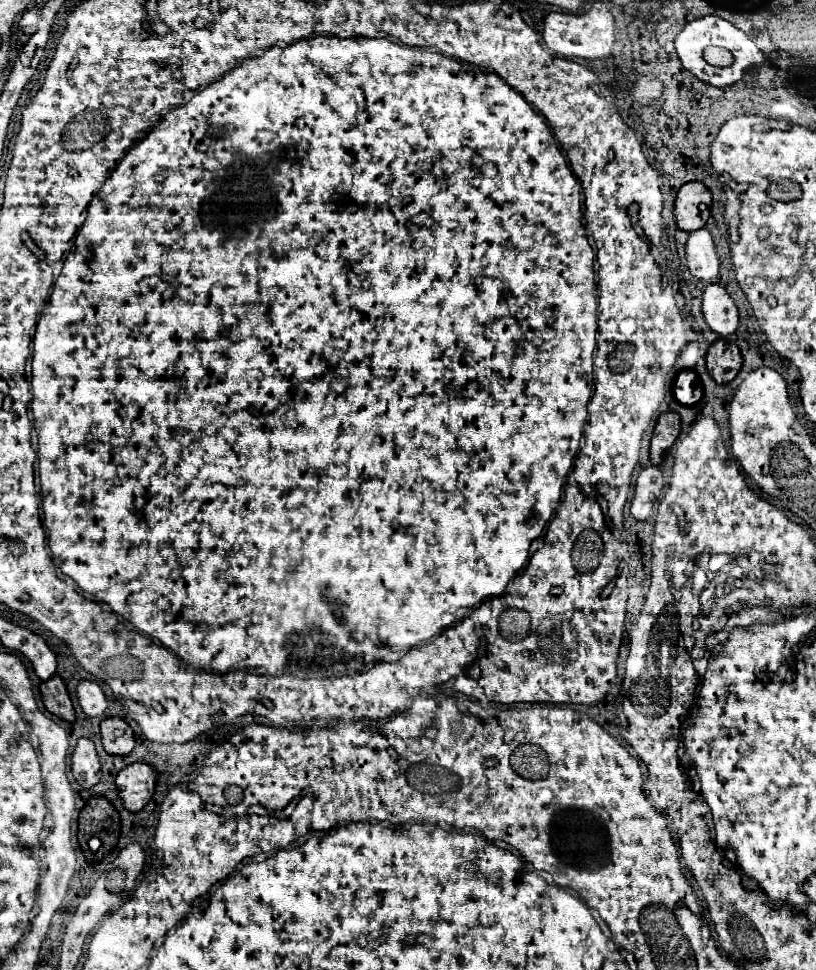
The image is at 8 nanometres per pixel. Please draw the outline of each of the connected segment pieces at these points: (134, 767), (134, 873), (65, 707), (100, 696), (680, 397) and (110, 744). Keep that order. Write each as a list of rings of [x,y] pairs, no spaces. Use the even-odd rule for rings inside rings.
[[[143,762],[129,764],[117,774],[115,784],[127,812],[139,812],[147,804],[153,794],[155,780],[155,770]]]
[[[129,844],[125,850],[119,852],[119,856],[107,864],[107,870],[123,870],[125,872],[125,896],[129,896],[135,888],[135,878],[139,876],[139,872],[143,870],[143,862],[145,862],[145,852],[139,844]]]
[[[57,674],[51,676],[49,680],[41,682],[39,690],[41,690],[41,698],[43,698],[43,704],[45,704],[47,712],[59,716],[65,722],[75,722],[75,712],[73,712],[73,706],[71,706],[71,698],[67,694],[67,688],[65,688],[63,680]]]
[[[91,680],[79,682],[77,698],[79,698],[79,706],[85,712],[85,716],[91,716],[91,718],[103,716],[103,712],[107,708],[107,698],[97,682],[91,682]]]
[[[681,370],[673,382],[673,396],[683,406],[693,406],[701,400],[703,388],[693,370]]]
[[[105,718],[101,722],[103,748],[111,756],[127,756],[135,746],[135,734],[131,726],[121,718]]]

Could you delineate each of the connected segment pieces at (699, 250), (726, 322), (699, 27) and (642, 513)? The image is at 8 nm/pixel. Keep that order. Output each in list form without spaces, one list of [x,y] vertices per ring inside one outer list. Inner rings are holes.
[[[701,228],[689,234],[685,244],[685,256],[687,256],[687,268],[691,276],[695,276],[697,280],[711,282],[717,276],[719,258],[709,230]]]
[[[709,284],[703,290],[703,296],[701,296],[701,312],[703,312],[705,324],[717,336],[725,338],[725,336],[729,336],[729,334],[733,334],[737,330],[737,324],[739,324],[737,306],[729,298],[729,294],[725,292],[723,286]]]
[[[703,16],[703,18],[697,18],[697,20],[685,24],[685,28],[675,38],[675,52],[677,52],[685,70],[689,70],[699,80],[703,80],[711,86],[719,86],[719,88],[729,86],[733,82],[739,82],[743,78],[743,70],[747,70],[749,66],[765,62],[765,56],[763,56],[763,52],[757,50],[755,42],[751,38],[747,38],[745,32],[741,32],[739,28],[735,28],[733,24],[729,24],[727,20],[723,20],[719,16]],[[705,46],[723,46],[723,48],[727,48],[733,54],[733,64],[727,66],[727,68],[715,68],[715,66],[707,64],[701,56]]]
[[[655,466],[641,470],[635,482],[635,494],[631,500],[631,516],[635,520],[647,520],[651,516],[653,504],[663,490],[663,474]]]

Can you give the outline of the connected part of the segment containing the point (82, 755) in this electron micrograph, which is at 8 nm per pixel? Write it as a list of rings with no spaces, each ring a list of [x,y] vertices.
[[[89,738],[77,740],[77,746],[71,756],[71,772],[85,790],[93,788],[101,780],[101,764],[95,746]]]

